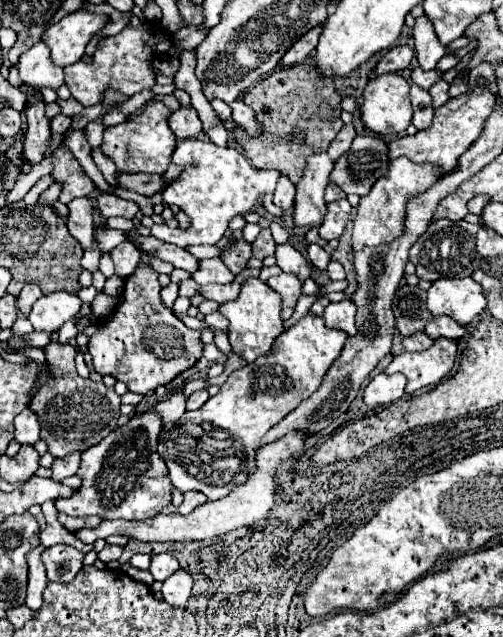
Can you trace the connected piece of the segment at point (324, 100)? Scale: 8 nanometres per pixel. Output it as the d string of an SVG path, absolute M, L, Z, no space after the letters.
M299 63L267 75L243 95L243 103L253 107L255 117L265 125L265 133L261 137L247 137L237 127L233 133L255 167L277 169L293 183L299 183L307 157L313 153L323 153L343 127L343 121L339 119L339 101L341 97L337 95L333 81L321 81L313 65Z

